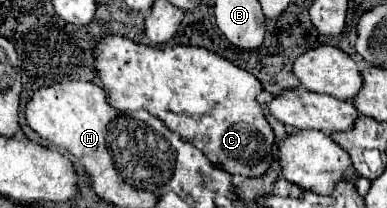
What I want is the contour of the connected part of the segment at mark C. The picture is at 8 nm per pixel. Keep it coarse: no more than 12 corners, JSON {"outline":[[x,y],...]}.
{"outline":[[116,34],[92,52],[110,106],[150,112],[228,174],[276,138],[254,74],[206,48]]}

